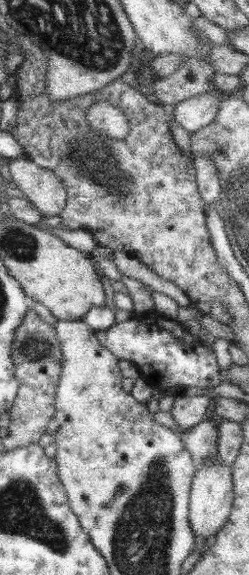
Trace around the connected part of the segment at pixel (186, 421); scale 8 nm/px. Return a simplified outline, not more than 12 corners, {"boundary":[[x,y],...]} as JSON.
{"boundary":[[175,395],[170,410],[179,432],[204,421],[211,399]]}

